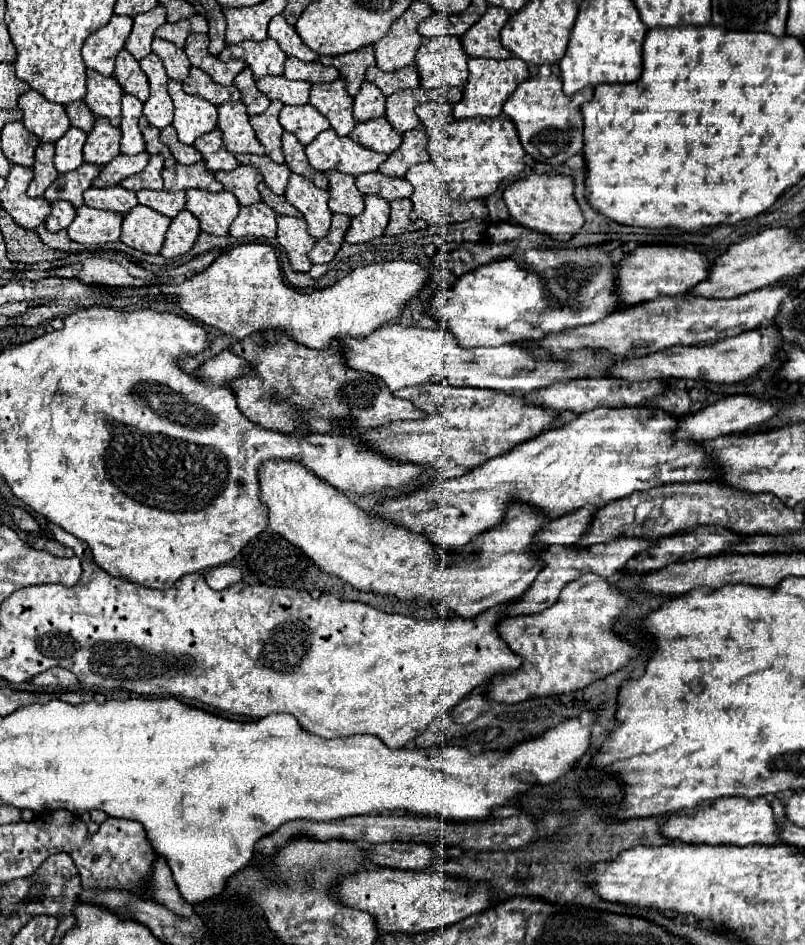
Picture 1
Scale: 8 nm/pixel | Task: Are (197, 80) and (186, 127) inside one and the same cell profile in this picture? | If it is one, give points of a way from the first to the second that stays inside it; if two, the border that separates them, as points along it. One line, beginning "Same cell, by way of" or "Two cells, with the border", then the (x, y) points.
Two cells, with the border (182, 83), (186, 94), (204, 98), (204, 100), (208, 100), (208, 102), (218, 107)

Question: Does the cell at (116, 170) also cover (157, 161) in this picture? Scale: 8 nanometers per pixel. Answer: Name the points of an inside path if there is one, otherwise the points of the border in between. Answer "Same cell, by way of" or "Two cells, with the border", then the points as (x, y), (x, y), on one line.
Two cells, with the border (120, 185), (124, 178), (135, 176), (136, 174), (138, 174), (138, 172), (144, 170), (144, 168), (148, 165), (151, 155)

